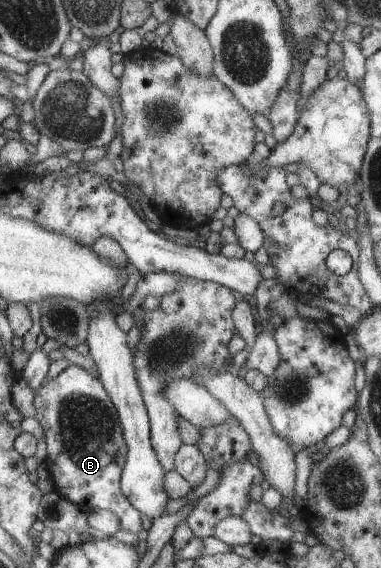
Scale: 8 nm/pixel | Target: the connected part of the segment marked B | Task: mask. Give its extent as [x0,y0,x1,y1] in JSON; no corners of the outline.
[34,364,141,533]

